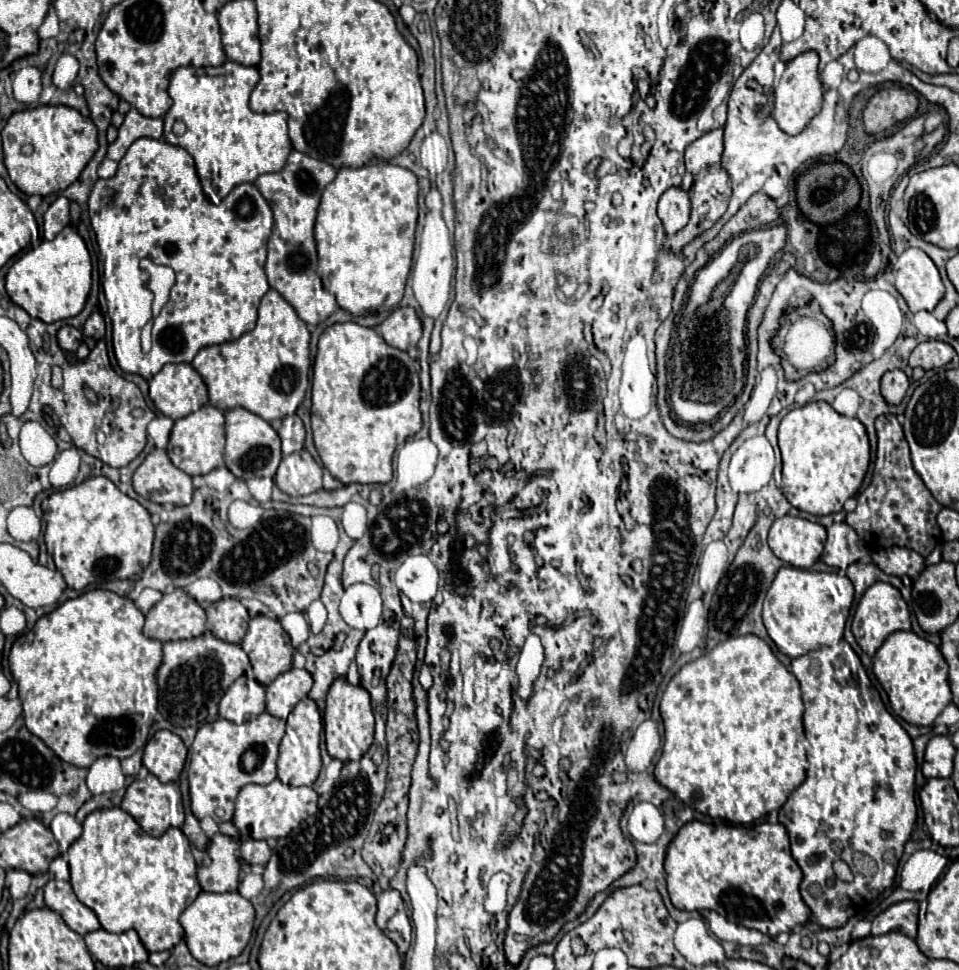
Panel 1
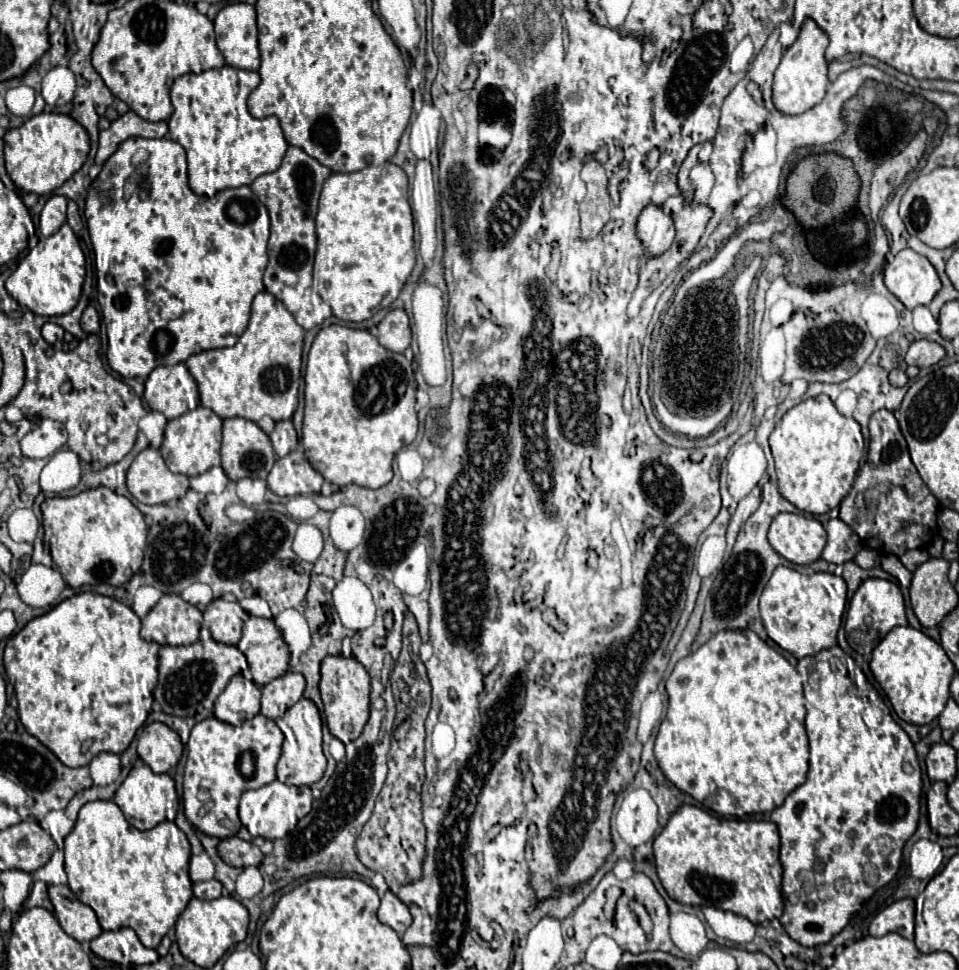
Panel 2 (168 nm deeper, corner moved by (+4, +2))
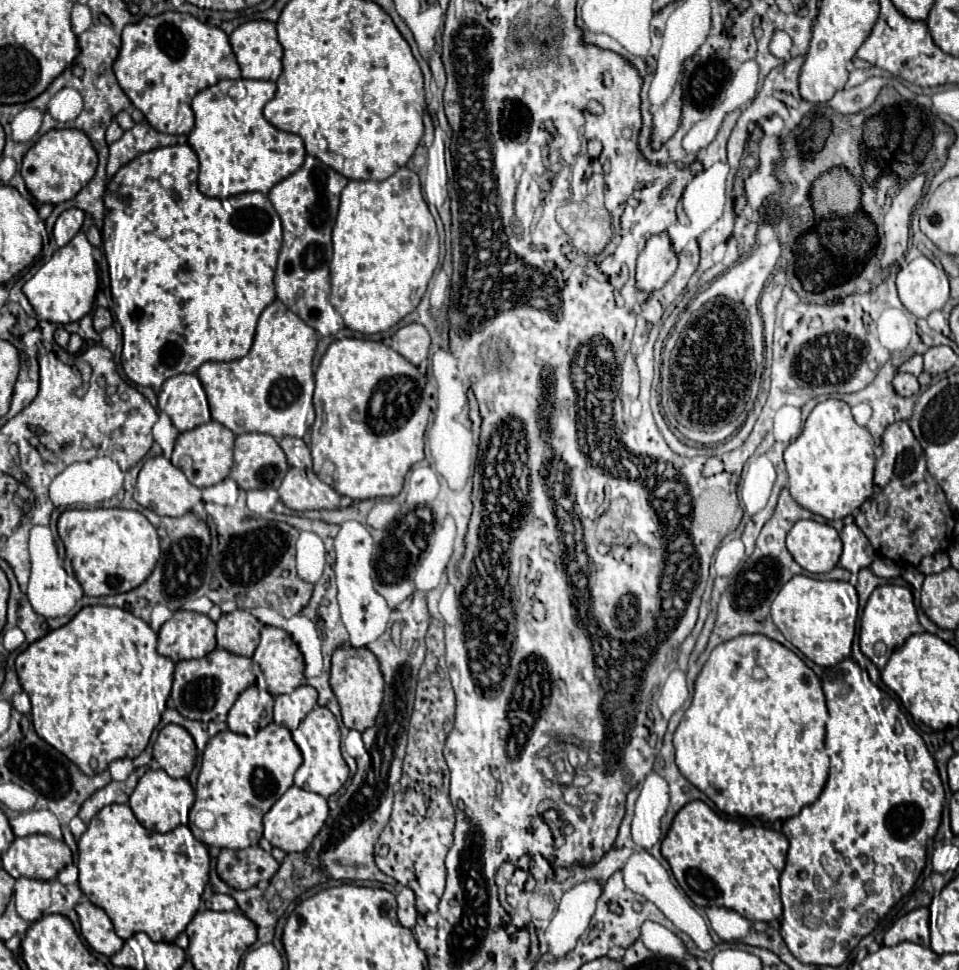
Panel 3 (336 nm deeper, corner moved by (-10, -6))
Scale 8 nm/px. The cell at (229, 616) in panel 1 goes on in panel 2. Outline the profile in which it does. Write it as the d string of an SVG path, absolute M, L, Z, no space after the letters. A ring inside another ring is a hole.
M224 598L212 600L204 610L204 626L210 630L212 638L222 644L236 646L242 634L242 624L248 620L248 614L240 608L238 602L228 602Z

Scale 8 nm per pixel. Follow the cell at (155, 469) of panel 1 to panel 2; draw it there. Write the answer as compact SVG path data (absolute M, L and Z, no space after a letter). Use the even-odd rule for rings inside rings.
M148 446L128 468L126 486L142 504L166 504L188 492L188 476L170 472L160 452Z

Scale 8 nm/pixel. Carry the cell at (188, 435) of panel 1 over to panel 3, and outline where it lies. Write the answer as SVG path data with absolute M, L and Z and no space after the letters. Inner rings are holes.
M210 420L202 426L196 426L194 430L180 432L178 442L174 446L174 454L172 454L172 464L178 466L194 486L198 486L198 488L214 486L214 484L222 482L232 470L234 438L236 436L216 420Z

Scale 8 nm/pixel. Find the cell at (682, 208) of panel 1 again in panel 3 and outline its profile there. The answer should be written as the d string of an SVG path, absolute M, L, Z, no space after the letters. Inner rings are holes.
M658 232L648 238L636 264L638 288L646 292L662 288L678 266L678 254L670 242L668 232Z

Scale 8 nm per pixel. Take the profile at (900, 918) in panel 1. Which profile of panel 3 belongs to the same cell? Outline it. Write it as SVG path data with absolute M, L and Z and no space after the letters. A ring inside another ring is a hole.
M916 908L896 920L896 924L884 934L884 946L896 946L904 940L920 946L930 946L930 912L928 908Z

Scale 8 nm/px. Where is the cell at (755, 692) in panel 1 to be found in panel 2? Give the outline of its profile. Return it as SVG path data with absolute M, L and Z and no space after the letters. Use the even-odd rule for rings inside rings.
M722 630L720 634L712 636L696 652L688 654L686 658L682 658L674 666L670 678L666 680L666 692L668 692L668 712L666 712L666 718L662 720L658 736L656 736L656 746L654 746L656 760L658 760L664 776L674 786L678 786L682 792L690 794L694 800L698 800L700 804L704 804L712 812L722 814L722 816L734 816L734 818L742 818L742 816L758 814L758 812L772 812L774 808L782 806L782 802L786 800L786 796L794 788L798 788L806 782L806 774L808 774L808 736L806 736L806 730L804 730L806 708L804 708L804 692L802 692L800 674L780 652L776 652L772 646L768 646L752 630Z

